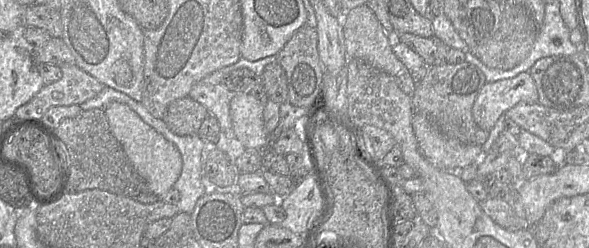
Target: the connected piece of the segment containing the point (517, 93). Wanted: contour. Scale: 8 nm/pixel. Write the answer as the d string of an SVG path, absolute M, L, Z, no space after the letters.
M530 72L486 82L475 99L472 115L482 129L490 131L501 115L520 102L538 102L538 91Z

